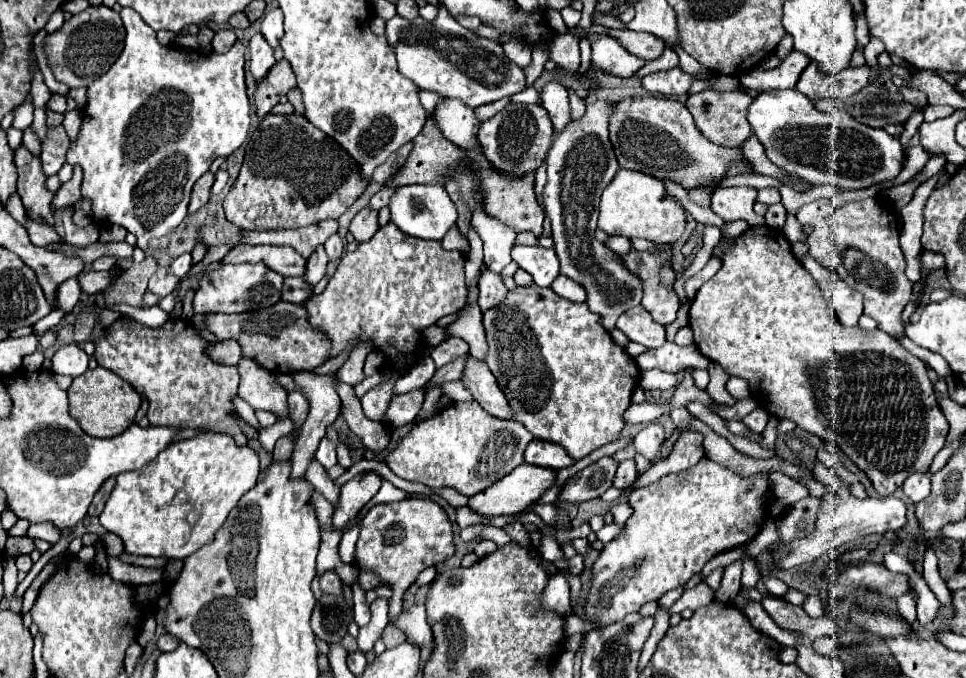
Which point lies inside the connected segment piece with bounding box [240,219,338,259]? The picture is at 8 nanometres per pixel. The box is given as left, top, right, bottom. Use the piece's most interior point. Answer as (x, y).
(305, 240)

